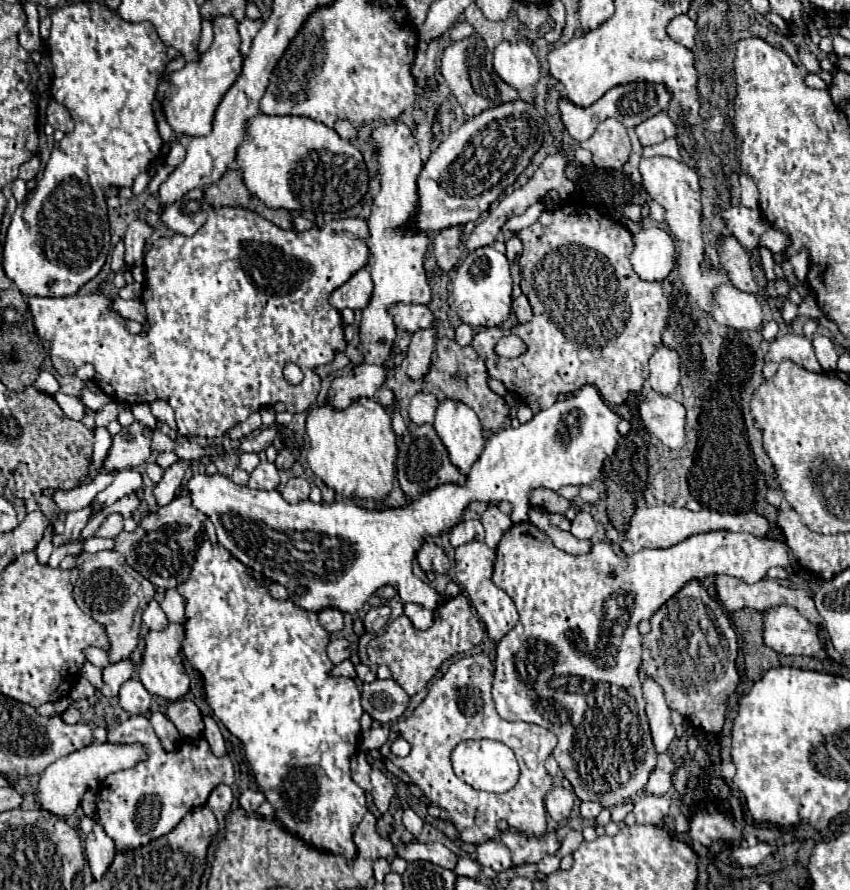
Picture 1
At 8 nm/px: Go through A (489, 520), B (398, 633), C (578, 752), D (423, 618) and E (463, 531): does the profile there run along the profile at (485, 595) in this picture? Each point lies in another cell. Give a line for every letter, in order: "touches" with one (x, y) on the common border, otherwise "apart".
A: touches (488, 546)
B: touches (475, 611)
C: touches (507, 594)
D: apart
E: touches (469, 542)

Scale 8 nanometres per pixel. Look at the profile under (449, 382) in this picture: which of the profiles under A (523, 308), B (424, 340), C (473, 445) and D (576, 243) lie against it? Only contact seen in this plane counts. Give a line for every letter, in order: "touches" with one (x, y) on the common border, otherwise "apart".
A: apart
B: touches (432, 359)
C: touches (469, 408)
D: touches (482, 357)

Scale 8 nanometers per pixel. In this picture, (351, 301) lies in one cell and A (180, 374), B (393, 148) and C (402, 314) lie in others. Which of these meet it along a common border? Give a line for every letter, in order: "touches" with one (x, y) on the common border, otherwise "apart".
A: touches (340, 286)
B: touches (372, 285)
C: apart

